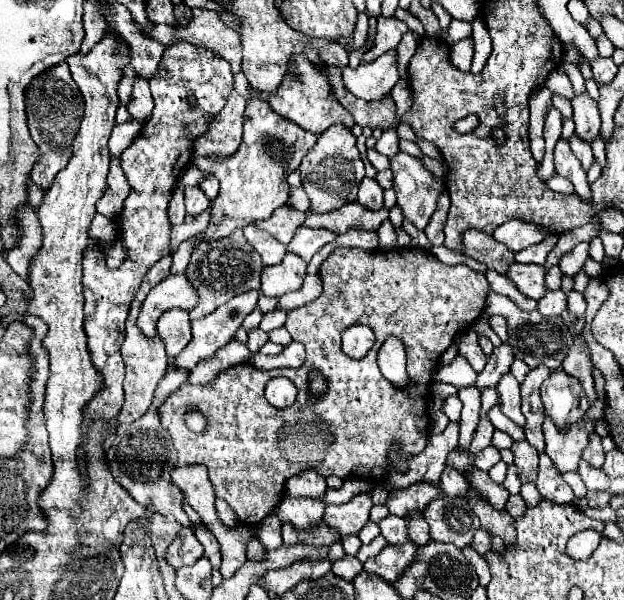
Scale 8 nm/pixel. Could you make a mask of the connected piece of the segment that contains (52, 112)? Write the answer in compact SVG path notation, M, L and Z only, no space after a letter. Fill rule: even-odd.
M63 60L61 64L49 68L47 72L39 74L25 92L25 106L27 106L27 124L33 142L39 148L39 160L31 170L31 178L35 184L39 184L43 190L49 188L55 174L65 168L69 162L69 144L73 144L73 136L81 124L81 112L83 112L83 100L81 92L71 78L69 66Z

